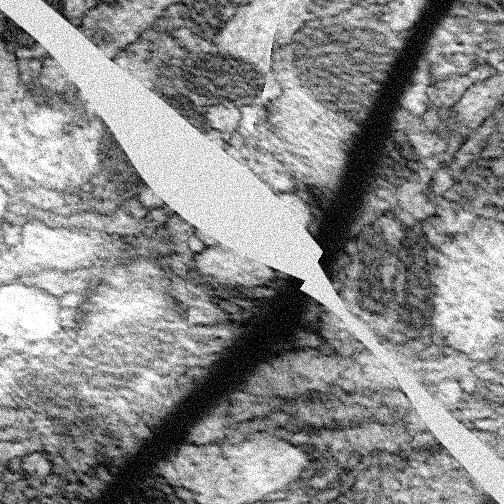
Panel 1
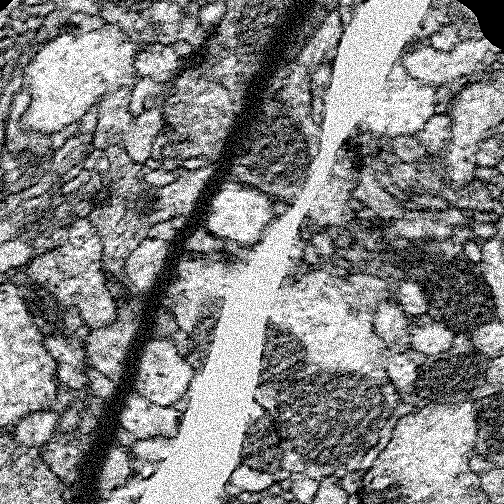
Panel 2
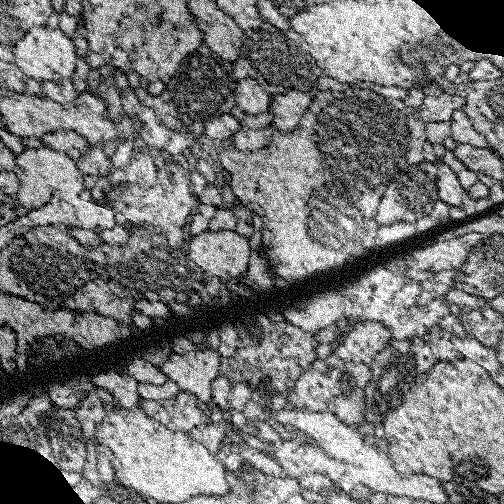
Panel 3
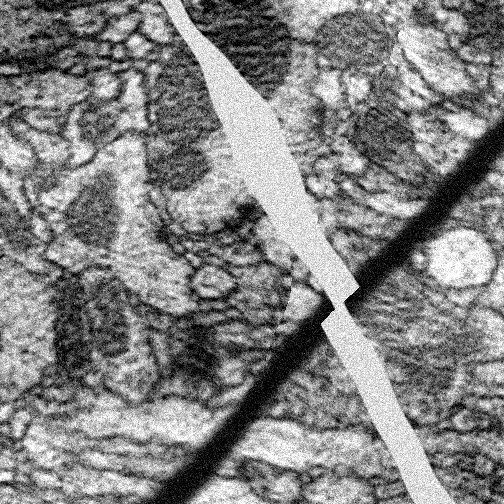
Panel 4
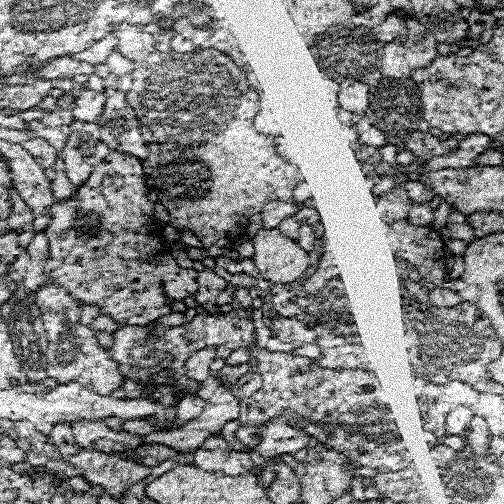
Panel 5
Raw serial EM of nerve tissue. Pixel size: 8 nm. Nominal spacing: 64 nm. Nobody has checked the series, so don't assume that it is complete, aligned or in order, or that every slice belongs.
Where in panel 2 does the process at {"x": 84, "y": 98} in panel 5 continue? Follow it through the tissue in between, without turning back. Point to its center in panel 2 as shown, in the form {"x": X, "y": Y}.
{"x": 246, "y": 480}

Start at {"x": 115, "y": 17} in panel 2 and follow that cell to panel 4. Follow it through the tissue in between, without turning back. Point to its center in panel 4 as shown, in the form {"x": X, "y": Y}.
{"x": 282, "y": 485}

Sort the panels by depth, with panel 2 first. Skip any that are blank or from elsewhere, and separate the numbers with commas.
2, 3, 5, 1, 4

